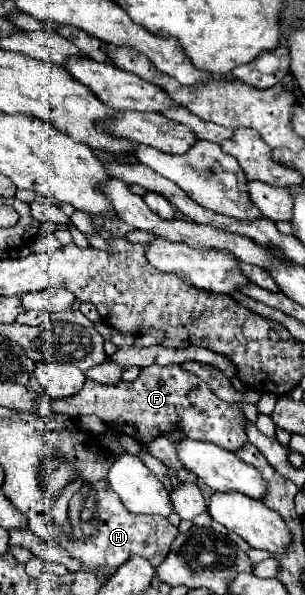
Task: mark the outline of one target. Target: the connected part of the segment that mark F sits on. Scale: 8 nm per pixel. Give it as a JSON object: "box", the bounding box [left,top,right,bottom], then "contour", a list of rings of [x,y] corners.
{"box":[36,364,248,452],"contour":[[[180,364],[168,366],[146,366],[140,370],[138,380],[134,382],[118,382],[112,386],[86,380],[82,390],[74,394],[74,398],[50,398],[46,392],[36,398],[36,414],[47,418],[52,412],[66,416],[82,416],[96,414],[104,420],[112,430],[128,434],[138,442],[148,442],[150,438],[158,438],[166,432],[178,430],[186,438],[214,442],[220,448],[236,452],[248,438],[242,428],[244,414],[238,404],[222,402],[202,378],[182,370]]]}

